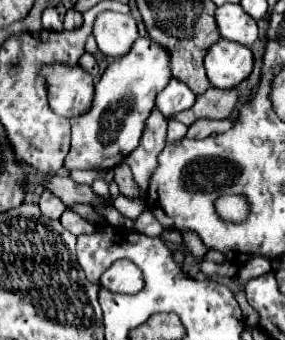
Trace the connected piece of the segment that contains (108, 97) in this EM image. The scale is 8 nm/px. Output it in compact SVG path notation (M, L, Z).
M140 37L128 55L116 59L96 83L92 109L80 117L72 117L72 145L64 159L64 169L110 169L122 163L140 143L144 121L154 107L156 95L170 81L168 53L148 37Z

